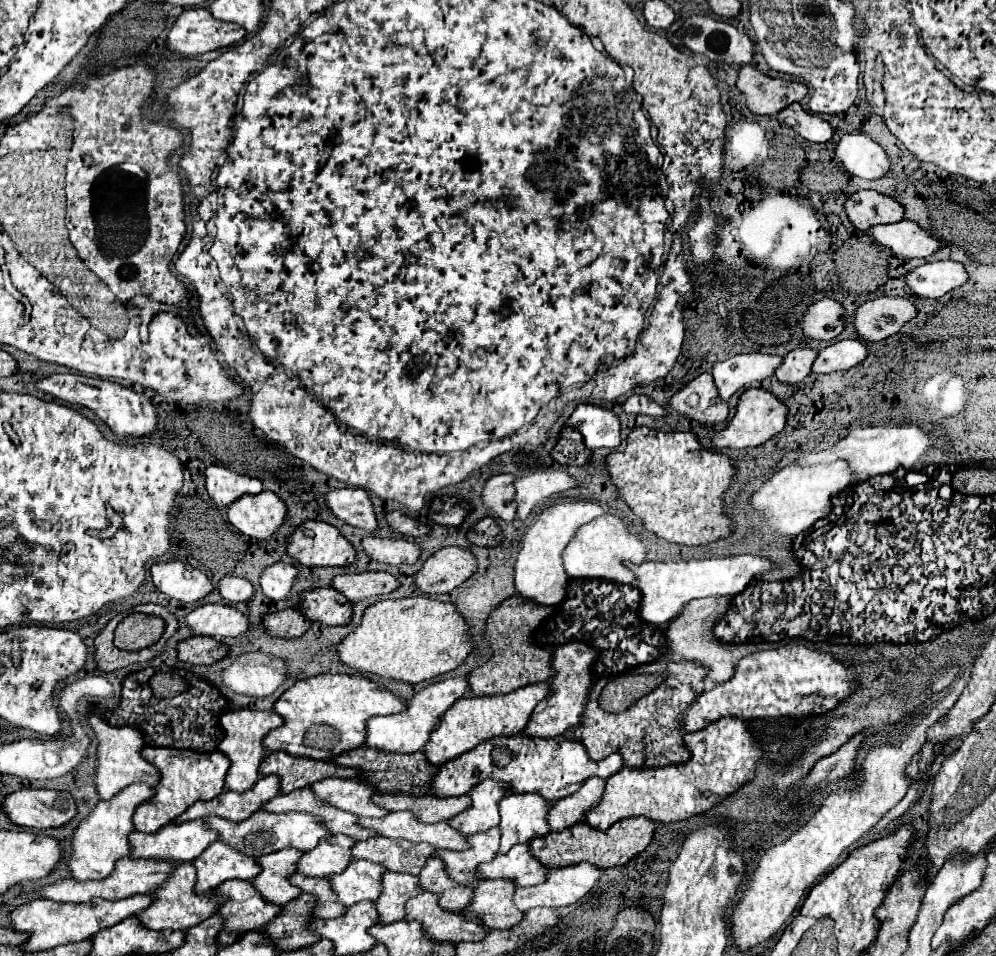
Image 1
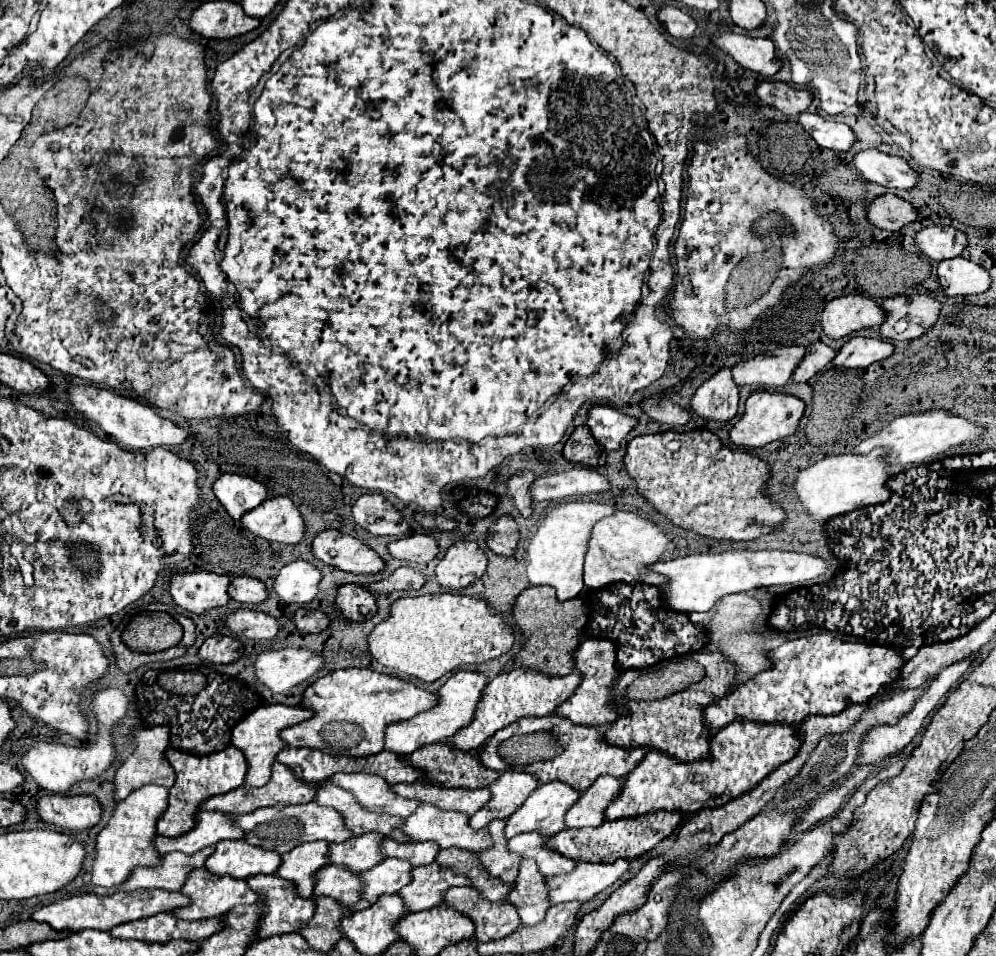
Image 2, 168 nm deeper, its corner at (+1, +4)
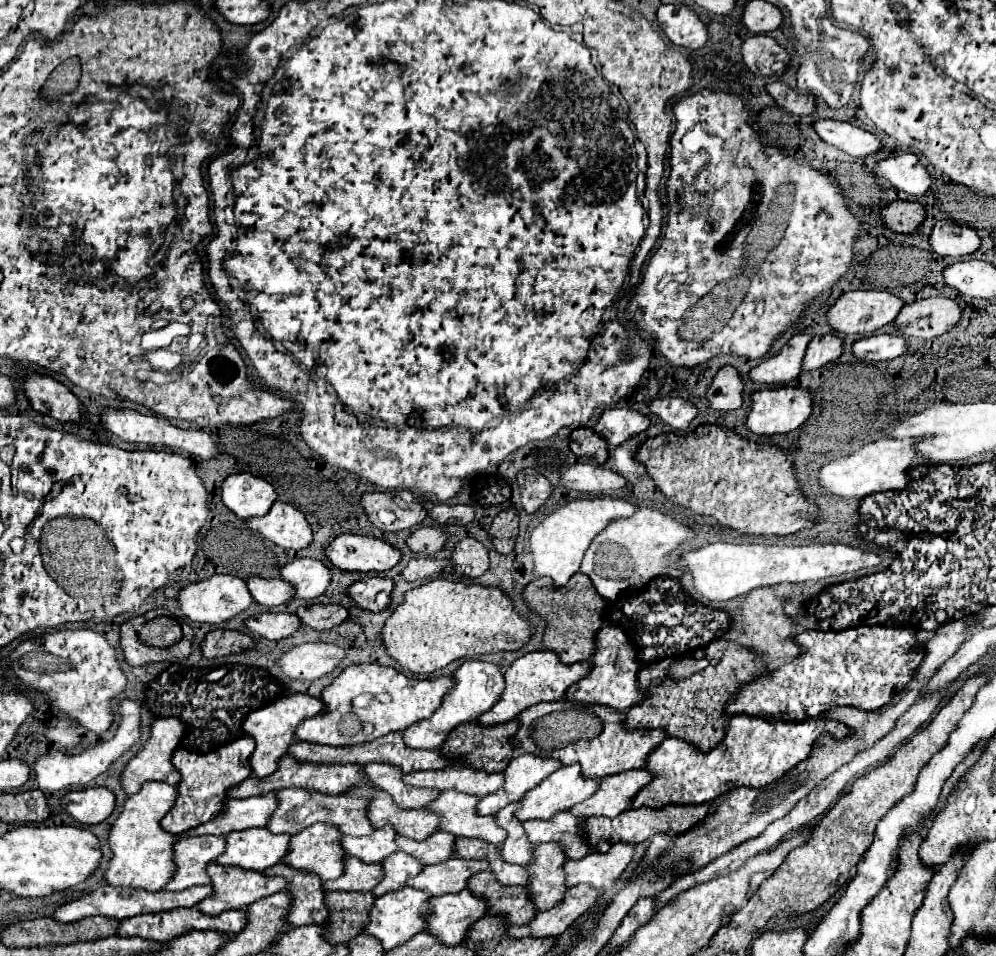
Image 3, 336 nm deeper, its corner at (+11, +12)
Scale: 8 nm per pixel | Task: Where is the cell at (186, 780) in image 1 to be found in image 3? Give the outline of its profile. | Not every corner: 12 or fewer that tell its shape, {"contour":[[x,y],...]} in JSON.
{"contour":[[242,736],[208,754],[176,750],[178,800],[162,820],[182,834],[220,816],[252,772]]}

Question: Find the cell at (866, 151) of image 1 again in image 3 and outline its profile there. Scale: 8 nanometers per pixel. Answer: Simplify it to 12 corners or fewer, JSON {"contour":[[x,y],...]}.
{"contour":[[900,154],[874,166],[914,198],[930,192],[932,176],[916,154]]}

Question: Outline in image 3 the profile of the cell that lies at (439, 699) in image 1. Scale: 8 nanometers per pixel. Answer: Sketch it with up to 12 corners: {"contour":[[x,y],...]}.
{"contour":[[468,660],[440,710],[404,730],[410,748],[438,750],[464,722],[492,708],[504,670]]}

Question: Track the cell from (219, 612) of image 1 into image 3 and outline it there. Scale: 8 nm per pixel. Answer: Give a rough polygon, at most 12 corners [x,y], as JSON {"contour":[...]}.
{"contour":[[264,612],[246,622],[268,640],[282,640],[302,628],[296,614]]}

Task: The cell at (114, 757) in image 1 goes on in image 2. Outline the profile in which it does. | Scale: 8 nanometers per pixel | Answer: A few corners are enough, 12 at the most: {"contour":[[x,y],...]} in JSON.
{"contour":[[134,728],[134,750],[118,766],[114,800],[144,784],[170,788],[168,728]]}

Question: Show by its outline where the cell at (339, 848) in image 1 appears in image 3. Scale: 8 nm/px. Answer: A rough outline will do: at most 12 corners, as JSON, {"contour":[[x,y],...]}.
{"contour":[[384,826],[370,836],[344,836],[348,856],[384,862],[398,850],[396,830]]}

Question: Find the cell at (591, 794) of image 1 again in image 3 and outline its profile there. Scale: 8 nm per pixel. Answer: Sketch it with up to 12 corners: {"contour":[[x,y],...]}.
{"contour":[[648,770],[600,780],[596,796],[572,808],[574,816],[616,818],[632,796],[652,782]]}

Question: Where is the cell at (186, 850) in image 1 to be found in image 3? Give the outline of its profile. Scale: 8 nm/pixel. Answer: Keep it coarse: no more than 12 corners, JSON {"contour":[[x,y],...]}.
{"contour":[[276,794],[230,798],[226,810],[182,836],[262,828],[276,810]]}

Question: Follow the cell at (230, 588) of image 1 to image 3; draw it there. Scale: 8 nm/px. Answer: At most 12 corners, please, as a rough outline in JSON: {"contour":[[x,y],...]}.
{"contour":[[250,578],[248,590],[262,606],[290,602],[296,590],[286,580]]}

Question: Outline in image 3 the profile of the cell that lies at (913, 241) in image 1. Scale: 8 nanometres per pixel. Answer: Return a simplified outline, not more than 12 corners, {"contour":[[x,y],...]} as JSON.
{"contour":[[950,220],[934,226],[932,250],[968,256],[980,248],[974,228]]}

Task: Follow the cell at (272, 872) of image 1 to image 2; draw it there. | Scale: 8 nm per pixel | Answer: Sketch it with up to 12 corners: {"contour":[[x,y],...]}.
{"contour":[[326,842],[300,844],[282,854],[276,874],[302,898],[314,890],[314,872],[328,864]]}

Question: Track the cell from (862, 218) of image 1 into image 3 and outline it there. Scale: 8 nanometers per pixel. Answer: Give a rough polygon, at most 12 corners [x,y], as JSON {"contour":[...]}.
{"contour":[[896,200],[882,210],[894,232],[912,234],[926,220],[918,202]]}

